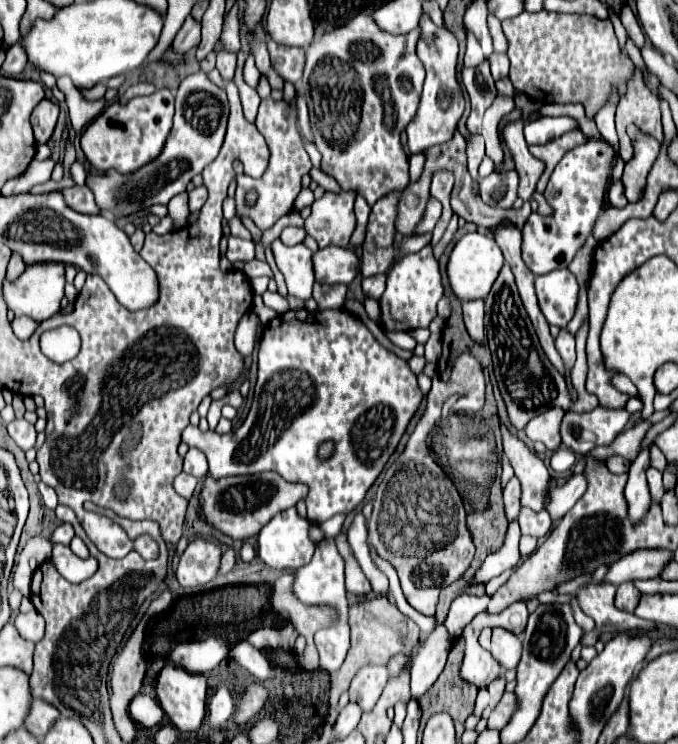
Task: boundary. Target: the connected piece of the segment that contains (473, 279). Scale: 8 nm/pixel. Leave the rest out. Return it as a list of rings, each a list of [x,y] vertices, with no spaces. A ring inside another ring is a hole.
[[[467,233],[457,241],[457,245],[453,247],[453,251],[449,255],[449,263],[447,263],[449,287],[461,303],[485,299],[487,293],[491,291],[491,285],[495,283],[501,267],[503,267],[503,253],[497,247],[497,243],[485,235]]]

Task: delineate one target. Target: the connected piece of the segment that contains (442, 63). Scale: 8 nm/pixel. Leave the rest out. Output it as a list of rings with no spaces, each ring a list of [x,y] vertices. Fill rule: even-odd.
[[[423,15],[419,29],[421,29],[421,35],[417,41],[417,55],[427,71],[427,77],[425,77],[423,93],[419,99],[419,109],[405,129],[407,131],[407,145],[409,145],[411,153],[421,153],[427,147],[441,145],[441,143],[449,141],[453,137],[453,131],[457,129],[457,123],[459,123],[463,109],[465,109],[463,91],[461,91],[461,85],[457,83],[459,45],[457,45],[455,35],[445,27],[437,27],[427,15]]]

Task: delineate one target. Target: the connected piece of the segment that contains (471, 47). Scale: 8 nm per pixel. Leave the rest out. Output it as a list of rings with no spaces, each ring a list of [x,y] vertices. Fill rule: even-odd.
[[[467,33],[464,65],[467,67],[476,67],[483,59],[485,59],[485,55],[483,55],[483,51],[479,49],[479,43],[475,41],[475,37],[471,37],[471,33]]]

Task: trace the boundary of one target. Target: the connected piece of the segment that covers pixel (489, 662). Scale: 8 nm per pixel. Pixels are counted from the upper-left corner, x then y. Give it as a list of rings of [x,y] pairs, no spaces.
[[[473,619],[461,633],[461,639],[465,641],[465,655],[459,669],[459,677],[475,687],[487,687],[493,679],[503,675],[503,669],[499,669],[491,653],[477,643],[477,625],[483,623],[481,621],[475,623]]]

